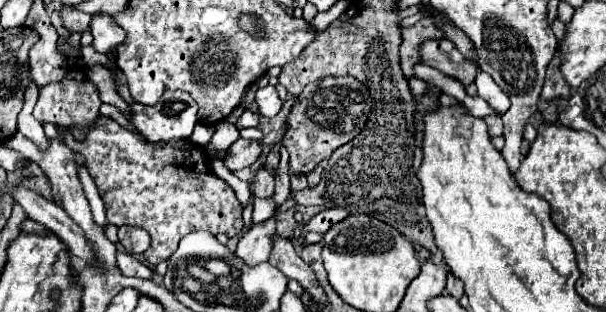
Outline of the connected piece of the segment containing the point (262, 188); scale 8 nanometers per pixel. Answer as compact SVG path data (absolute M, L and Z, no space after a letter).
M264 168L258 170L256 180L250 184L252 194L258 198L272 198L274 196L274 186L272 186L272 174L266 172Z

